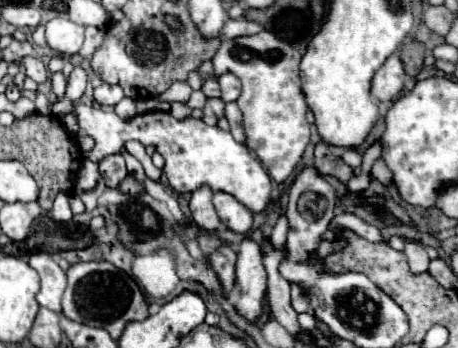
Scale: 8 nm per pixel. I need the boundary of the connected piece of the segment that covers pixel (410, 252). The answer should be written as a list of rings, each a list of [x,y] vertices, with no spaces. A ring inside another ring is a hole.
[[[406,241],[404,253],[406,253],[406,257],[408,257],[408,265],[410,265],[410,271],[412,271],[414,275],[420,275],[420,273],[426,273],[426,271],[428,271],[430,259],[428,259],[426,249],[424,249],[420,243]]]

